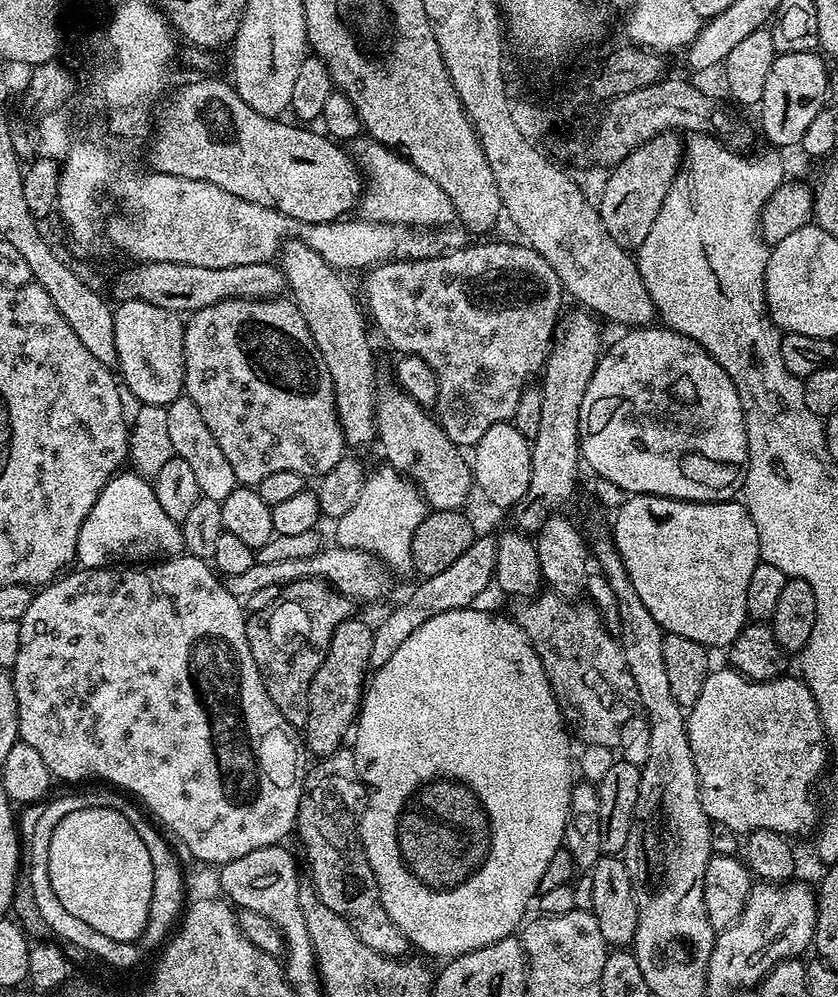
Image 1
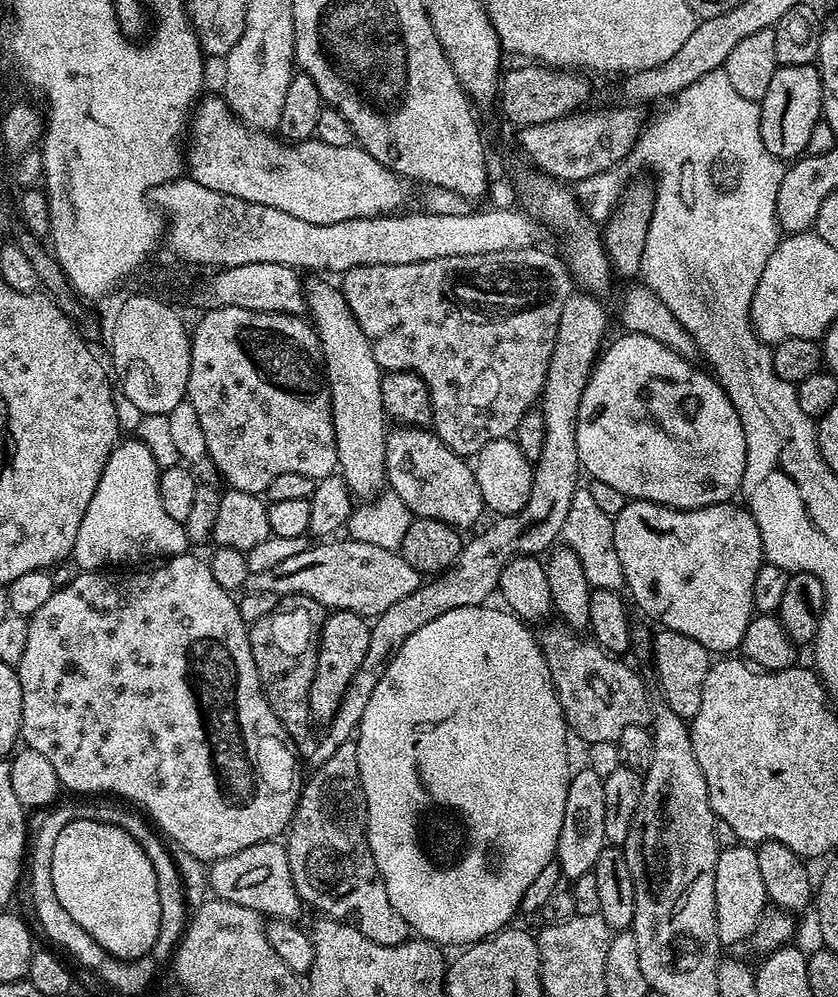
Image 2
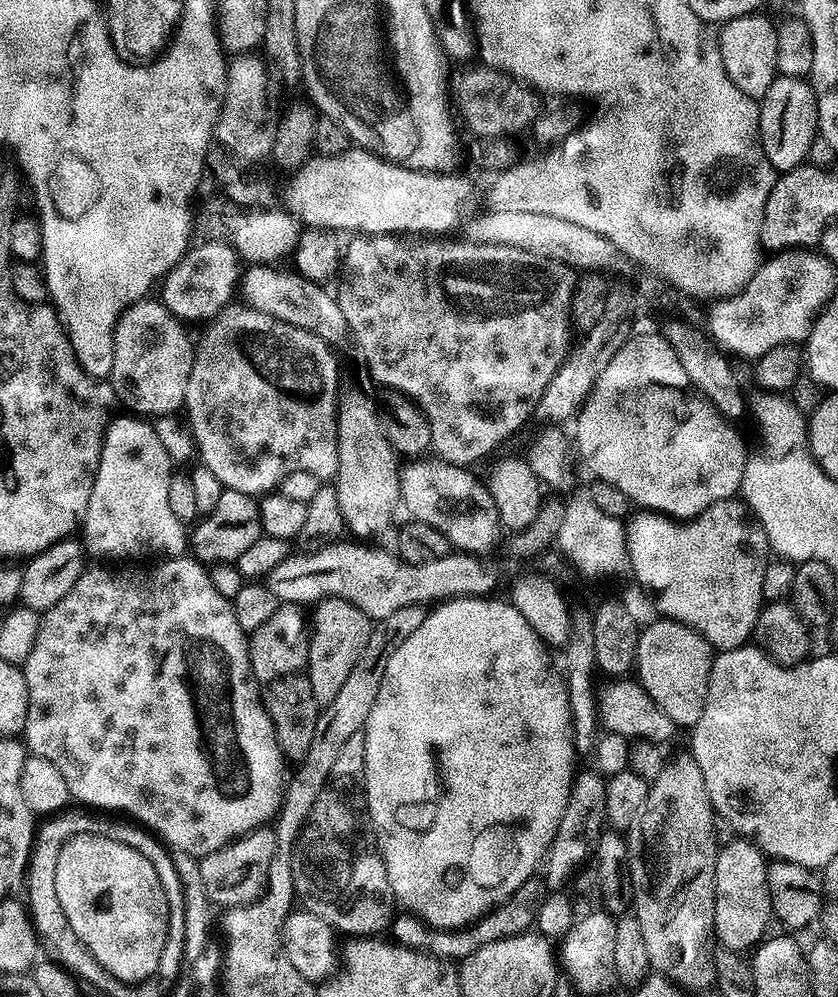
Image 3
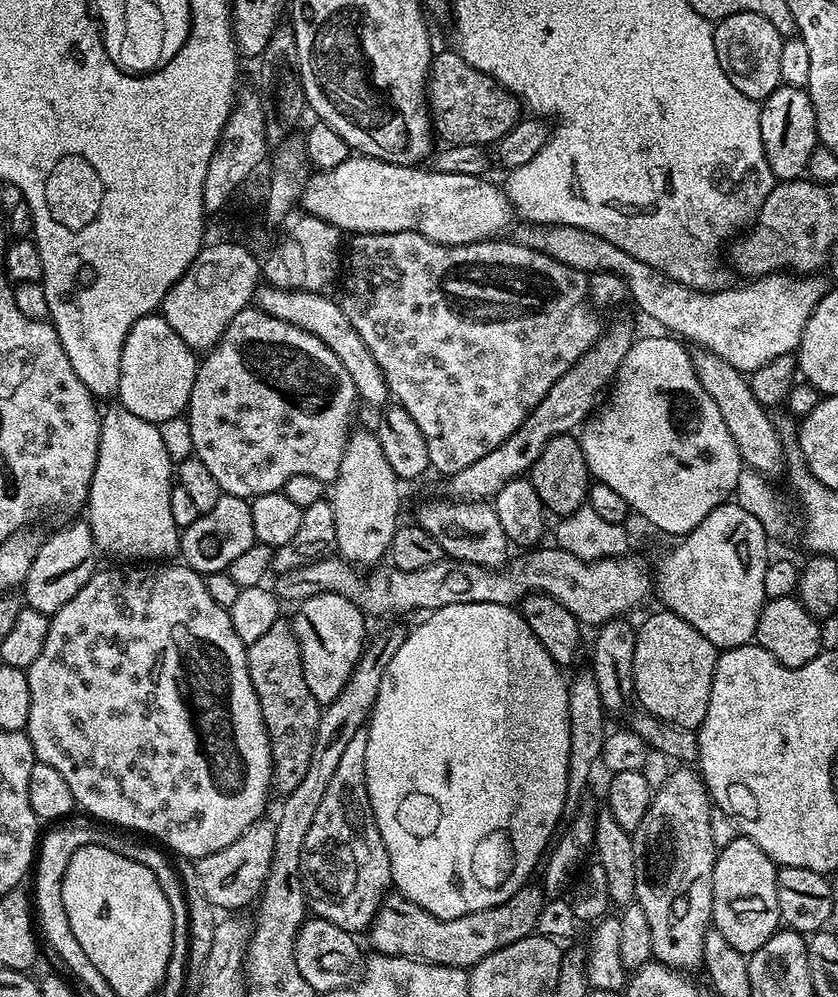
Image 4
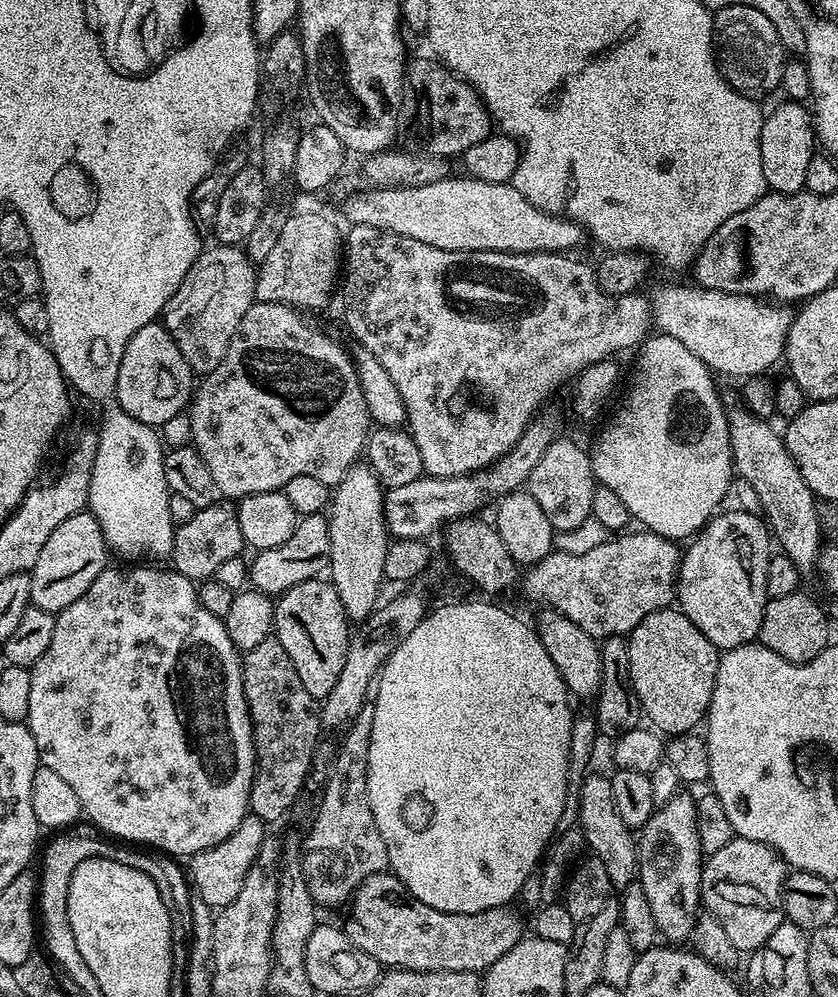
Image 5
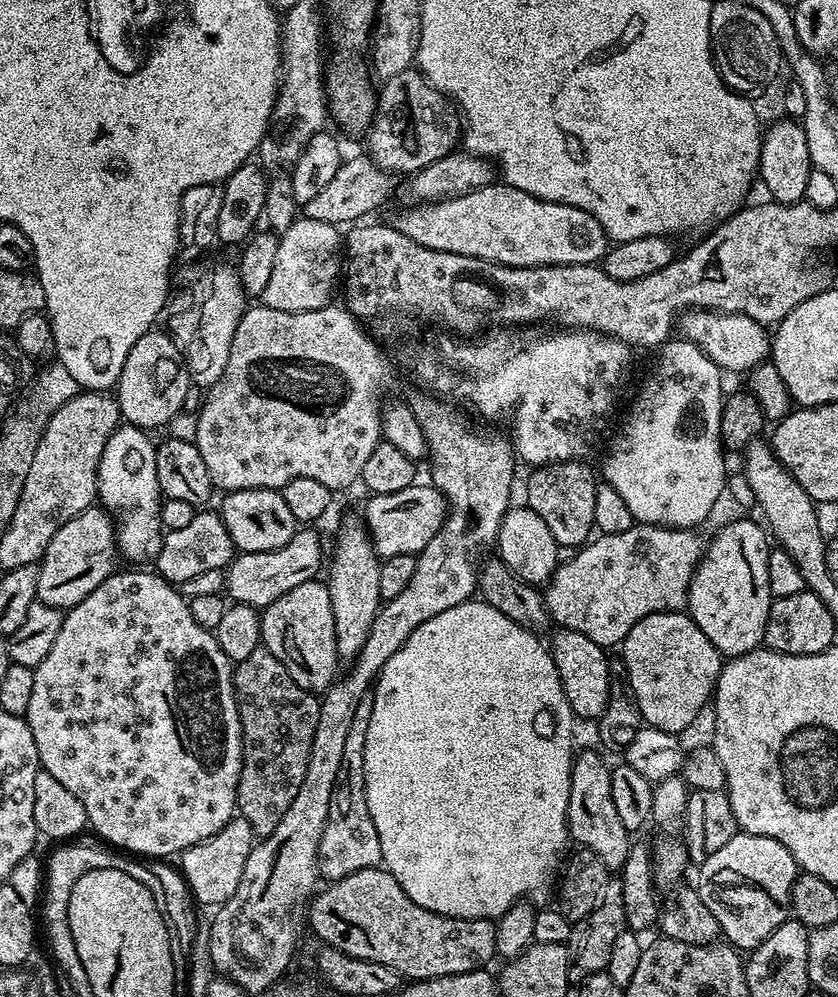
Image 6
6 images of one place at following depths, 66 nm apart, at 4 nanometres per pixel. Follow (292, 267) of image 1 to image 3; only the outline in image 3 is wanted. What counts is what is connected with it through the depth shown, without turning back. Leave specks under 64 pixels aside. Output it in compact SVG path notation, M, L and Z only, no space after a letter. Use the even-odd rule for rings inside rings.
M348 392L339 397L336 409L336 445L338 446L338 470L334 477L334 487L338 494L338 506L342 506L342 518L345 529L353 532L353 537L368 538L380 531L392 518L400 498L400 468L396 459L398 453L386 438L384 428L380 424L378 404L364 392Z

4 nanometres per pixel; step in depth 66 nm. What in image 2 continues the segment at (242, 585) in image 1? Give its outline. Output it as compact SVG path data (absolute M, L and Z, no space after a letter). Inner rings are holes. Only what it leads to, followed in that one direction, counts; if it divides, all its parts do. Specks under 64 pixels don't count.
M351 538L340 539L313 543L302 550L302 554L294 554L274 566L274 570L249 572L247 591L270 590L278 598L296 596L292 598L317 600L322 607L328 608L324 610L353 612L365 618L375 618L390 610L394 602L420 588L421 573L416 572L399 551Z

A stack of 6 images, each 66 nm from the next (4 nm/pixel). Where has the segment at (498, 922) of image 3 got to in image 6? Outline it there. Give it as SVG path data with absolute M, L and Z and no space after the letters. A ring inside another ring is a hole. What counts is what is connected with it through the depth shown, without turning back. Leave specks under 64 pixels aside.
M383 866L363 868L346 878L331 881L327 887L325 892L315 893L312 909L308 912L308 924L321 940L319 943L366 962L382 962L382 966L390 966L409 981L437 980L439 976L478 972L497 955L496 924L493 921L443 916L418 906L418 902L408 897L406 890L402 890L392 873Z

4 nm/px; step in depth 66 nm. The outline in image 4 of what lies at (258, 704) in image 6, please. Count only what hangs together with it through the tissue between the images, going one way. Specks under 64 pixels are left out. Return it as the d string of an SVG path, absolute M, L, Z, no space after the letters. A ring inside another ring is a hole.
M287 619L276 620L274 626L270 626L270 630L258 638L258 642L247 645L247 650L250 682L258 694L268 741L272 747L274 788L280 791L281 797L285 797L292 793L298 782L302 782L306 766L310 766L322 705L316 701L314 694L310 694L310 686L306 686L300 644Z

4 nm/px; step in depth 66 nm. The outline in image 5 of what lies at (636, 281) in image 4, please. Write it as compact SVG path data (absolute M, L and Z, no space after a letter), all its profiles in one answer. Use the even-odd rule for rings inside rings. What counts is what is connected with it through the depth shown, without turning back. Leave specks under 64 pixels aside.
M668 284L665 288L656 288L650 292L650 307L652 310L652 317L657 329L663 335L670 338L678 338L678 342L682 342L682 346L686 346L686 350L690 350L694 355L700 359L703 364L708 367L713 373L719 374L721 372L724 376L740 376L739 378L747 378L750 376L758 376L767 373L767 368L772 368L776 363L781 363L782 357L785 355L788 347L788 331L792 326L793 313L787 312L787 307L781 306L776 302L769 302L767 299L758 296L739 296L738 294L730 294L729 292L718 292L713 288L702 288L699 286L691 286L684 284Z

